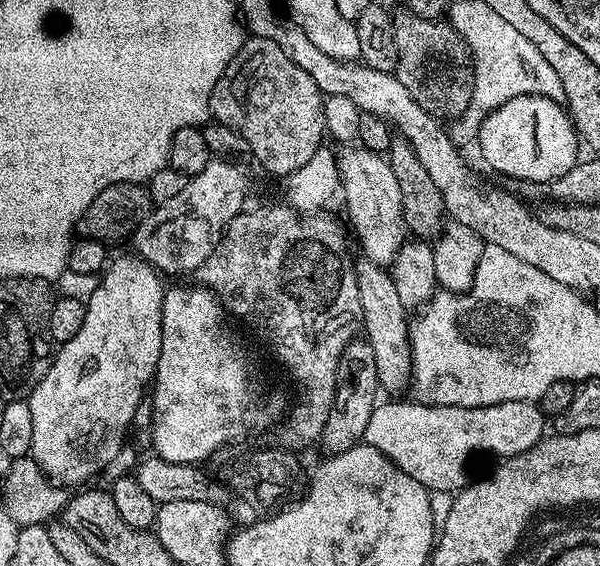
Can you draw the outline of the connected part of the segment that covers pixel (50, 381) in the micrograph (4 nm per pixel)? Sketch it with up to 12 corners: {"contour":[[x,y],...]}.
{"contour":[[112,259],[31,389],[29,455],[83,486],[161,358],[160,273]]}

